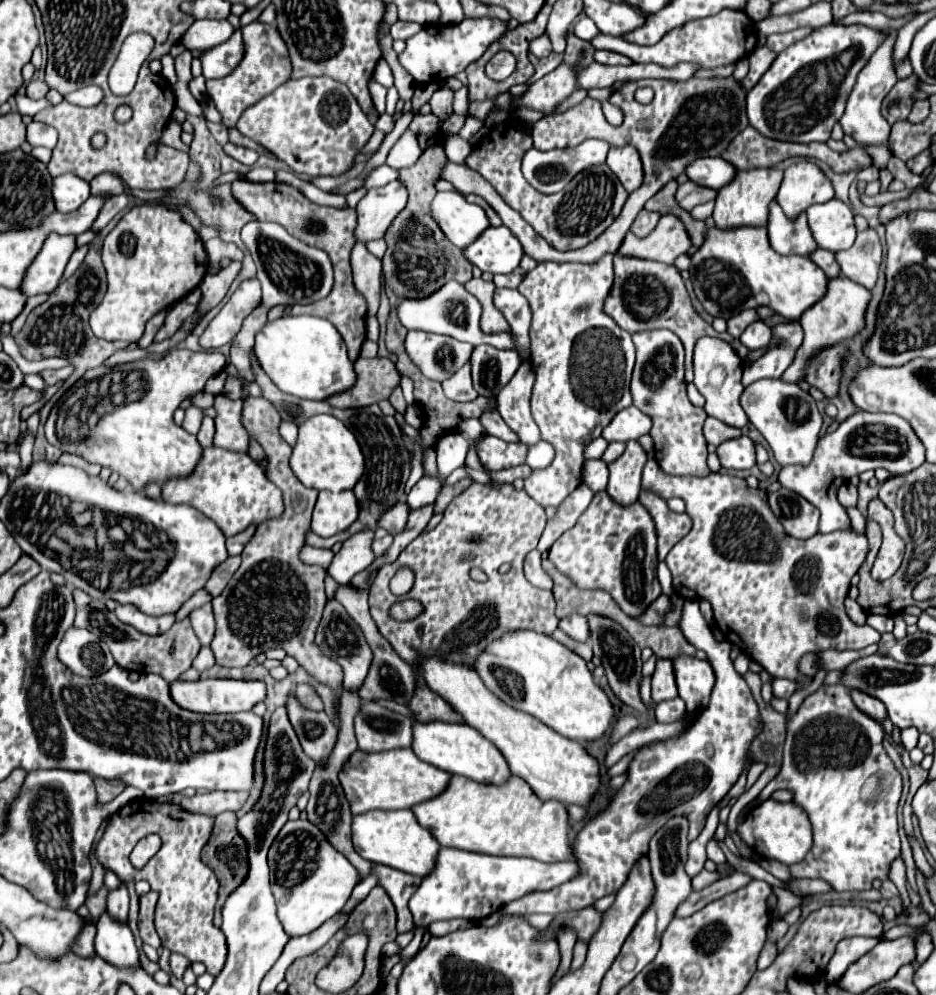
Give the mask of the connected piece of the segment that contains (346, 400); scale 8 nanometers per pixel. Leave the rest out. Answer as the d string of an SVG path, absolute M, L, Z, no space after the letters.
M375 357L375 359L357 359L357 385L349 393L341 393L341 397L333 397L331 403L337 409L359 409L383 399L389 399L393 389L401 383L401 373L397 371L391 359Z

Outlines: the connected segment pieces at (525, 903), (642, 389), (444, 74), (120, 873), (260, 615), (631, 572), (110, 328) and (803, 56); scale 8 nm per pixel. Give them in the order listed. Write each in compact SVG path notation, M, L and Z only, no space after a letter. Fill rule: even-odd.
M685 601L685 621L681 621L681 631L685 639L695 645L695 649L703 649L707 653L707 661L715 671L717 681L709 705L697 715L695 723L683 737L641 749L629 765L627 783L619 789L609 807L587 819L573 845L575 859L581 861L581 869L585 869L585 873L549 891L531 891L521 899L509 901L503 905L505 913L555 915L569 909L581 909L609 893L617 893L635 861L647 853L653 833L657 833L671 817L685 815L691 821L689 839L697 839L705 827L709 811L739 779L751 739L761 731L757 703L743 675L735 671L733 661L729 659L729 641L713 641L709 625L699 611L699 601Z
M653 329L633 333L633 343L637 347L637 363L631 379L633 405L653 419L651 435L655 441L657 463L665 473L673 475L711 475L711 469L707 467L707 441L703 437L705 411L695 407L687 397L681 339L671 329Z
M463 19L457 25L429 25L407 41L407 49L399 55L399 63L413 75L417 83L443 83L447 77L465 71L465 67L477 61L485 47L493 43L507 29L507 21L499 19Z
M135 799L107 819L103 835L95 847L97 861L113 871L123 883L145 879L153 891L159 893L155 911L155 929L169 951L177 951L191 961L201 961L207 973L213 977L221 973L227 961L227 941L221 929L213 925L213 911L217 903L217 879L215 873L201 861L201 849L209 841L215 825L215 817L191 813L181 805L159 803L151 799ZM149 833L157 833L163 839L159 853L149 859L141 869L133 867L129 855L137 841Z
M247 397L243 401L241 423L247 429L249 437L255 439L269 457L267 477L283 491L285 513L283 517L265 521L265 525L257 527L251 541L241 553L243 563L239 571L231 577L221 595L213 599L217 631L211 649L219 665L245 667L259 653L281 647L287 651L287 655L295 657L311 677L327 685L331 691L339 693L343 689L343 669L333 659L325 657L315 645L315 629L327 601L323 585L325 569L307 565L299 559L299 553L305 547L305 535L311 529L311 511L317 501L317 491L307 489L293 475L289 467L293 447L281 437L281 417L267 399Z
M607 491L595 493L591 505L579 517L579 521L565 531L549 549L549 561L573 581L579 589L603 589L629 617L639 617L651 601L661 595L661 585L657 579L657 529L649 511L635 501L633 505L619 505L609 497Z
M157 207L157 209L131 209L127 211L121 221L115 225L115 229L107 235L103 243L103 265L107 269L107 293L103 303L91 313L89 325L93 333L107 341L127 341L137 343L145 331L145 323L167 305L179 301L189 291L193 291L203 275L207 273L207 255L203 249L201 237L193 231L191 225L183 221L183 217L169 209L169 207Z
M831 21L813 29L807 37L781 51L769 71L747 93L749 123L769 139L825 143L833 125L845 111L845 103L855 87L857 75L887 37L887 31L859 23L841 25Z

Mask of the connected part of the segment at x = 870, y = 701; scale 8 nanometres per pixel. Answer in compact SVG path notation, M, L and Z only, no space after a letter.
M851 689L851 697L859 709L869 713L869 717L877 717L877 721L883 721L887 717L887 709L881 701L877 701L877 697L871 697L859 689Z

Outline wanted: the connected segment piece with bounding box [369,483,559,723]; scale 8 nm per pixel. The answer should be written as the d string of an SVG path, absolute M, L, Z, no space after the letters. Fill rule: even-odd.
M473 483L465 493L461 493L457 499L453 499L449 503L449 507L443 513L441 523L433 531L419 535L415 541L411 541L403 549L403 553L397 557L397 561L383 565L379 569L377 579L375 579L371 593L369 593L371 617L377 623L379 631L389 639L395 653L401 655L401 659L407 661L411 665L411 669L415 671L417 689L409 701L413 721L419 721L419 723L423 723L423 721L425 723L431 723L431 721L461 723L463 721L463 717L443 697L439 697L435 691L431 691L427 687L427 683L423 679L421 663L417 663L417 661L423 661L423 657L441 657L443 661L455 661L459 665L467 665L469 669L473 669L477 655L483 653L491 641L503 637L505 633L519 631L519 629L531 629L531 631L537 631L543 635L551 635L557 629L559 619L555 617L553 593L533 587L523 575L523 559L531 549L537 547L537 541L539 541L545 525L547 525L545 509L541 505L537 505L525 491L515 491L513 485L499 485L497 483L495 487L487 487L487 485ZM471 535L481 535L483 541L479 545L473 545L473 543L469 543ZM505 561L511 563L511 569L505 575L501 575L497 569ZM401 567L409 567L415 575L415 583L413 583L411 591L405 593L403 597L415 597L417 601L421 601L425 605L423 615L419 615L417 619L407 621L407 623L397 623L397 621L387 617L387 597L397 597L391 593L389 581ZM473 567L481 567L487 573L489 581L485 581L485 583L473 581L469 577L469 571Z

